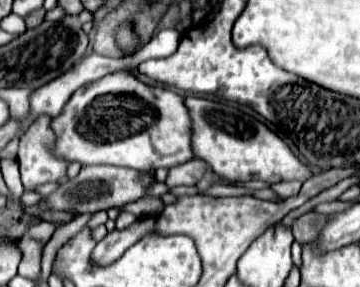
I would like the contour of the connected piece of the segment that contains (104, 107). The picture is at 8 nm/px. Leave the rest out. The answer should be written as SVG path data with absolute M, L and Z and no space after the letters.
M129 70L111 72L87 86L81 86L69 98L67 106L63 108L63 114L51 120L51 130L55 130L53 154L65 162L79 162L81 166L111 164L111 166L125 166L125 168L149 172L157 168L173 168L193 158L193 150L189 142L191 120L187 108L183 106L183 96L167 88L147 86L141 80L137 80Z

